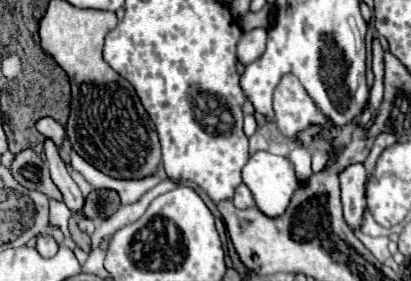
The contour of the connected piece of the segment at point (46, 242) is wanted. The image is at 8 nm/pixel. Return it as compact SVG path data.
M42 235L42 237L38 237L38 241L36 241L36 249L38 249L38 253L42 253L42 257L52 257L52 255L56 255L58 253L58 243L56 243L56 239L54 237L50 237L50 235Z

